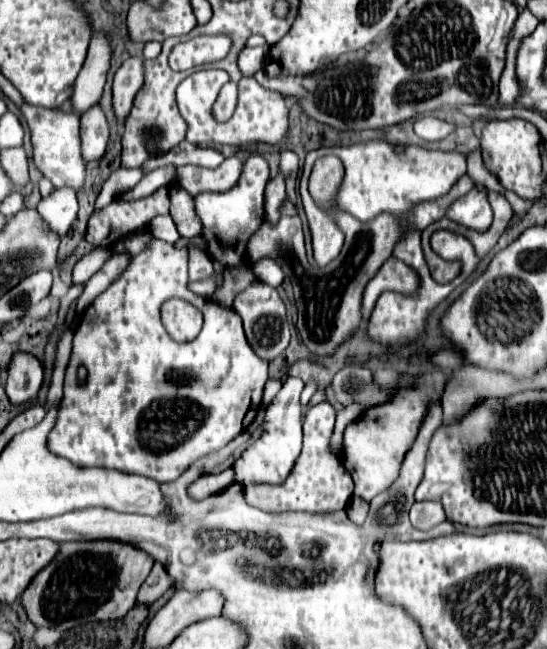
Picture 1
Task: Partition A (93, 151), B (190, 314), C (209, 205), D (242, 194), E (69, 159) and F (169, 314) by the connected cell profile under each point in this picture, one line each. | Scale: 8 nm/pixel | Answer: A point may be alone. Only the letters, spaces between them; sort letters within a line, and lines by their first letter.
A
B F
C D
E

